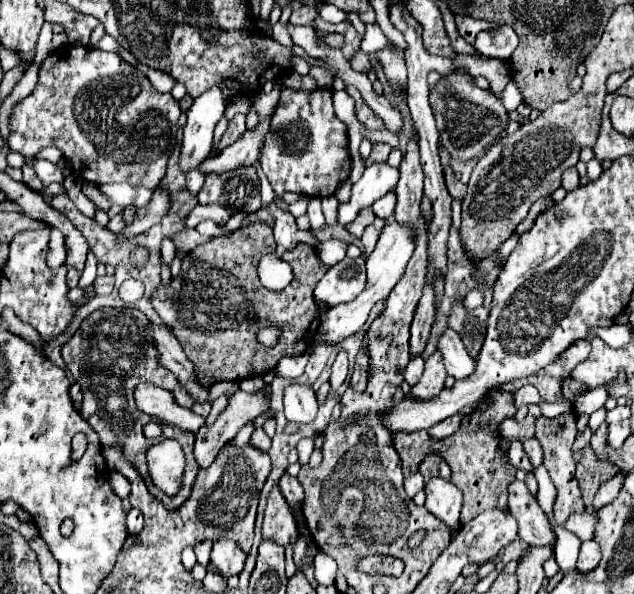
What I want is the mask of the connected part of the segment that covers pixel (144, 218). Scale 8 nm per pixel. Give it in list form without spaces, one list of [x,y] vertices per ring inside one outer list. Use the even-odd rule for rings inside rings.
[[[156,189],[152,201],[146,207],[142,207],[142,209],[136,211],[134,221],[128,223],[118,233],[118,239],[130,239],[130,237],[146,233],[152,225],[156,225],[156,223],[162,221],[162,217],[168,213],[168,209],[170,209],[170,195],[166,191],[162,191],[162,189]]]

